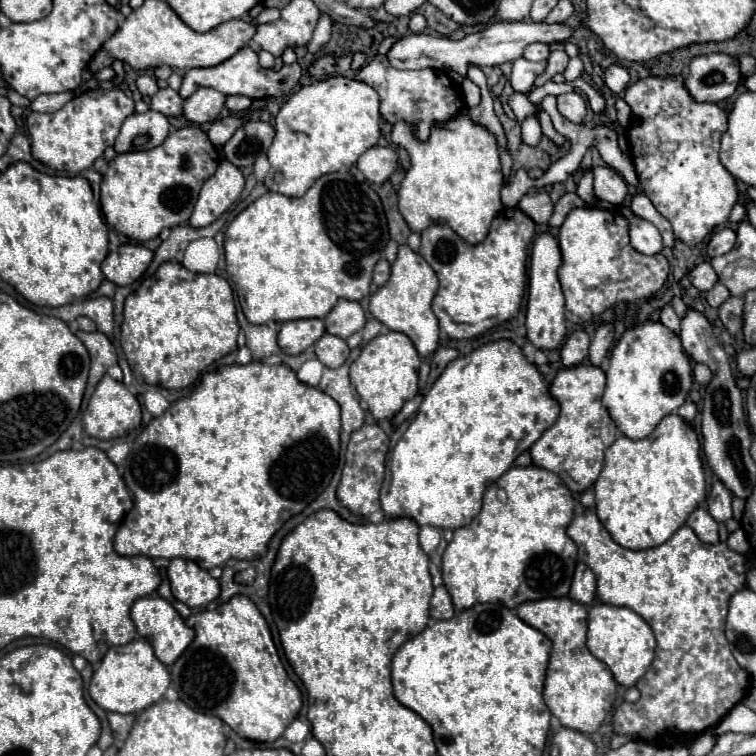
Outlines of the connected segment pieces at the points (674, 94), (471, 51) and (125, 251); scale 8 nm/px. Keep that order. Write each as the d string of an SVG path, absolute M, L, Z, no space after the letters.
M682 76L676 78L644 78L636 84L628 86L624 92L624 100L630 104L634 112L634 120L626 130L630 142L630 154L634 168L638 172L638 180L644 186L646 196L652 200L654 208L672 224L674 236L688 246L702 242L708 234L712 234L718 226L728 222L730 210L738 200L738 188L732 174L718 160L720 152L720 136L726 130L726 112L716 104L698 104L690 98L684 88Z
M498 22L492 28L484 28L476 34L468 34L462 40L452 40L446 36L430 36L430 34L408 34L400 38L392 50L388 52L388 60L394 68L426 68L438 66L446 70L454 70L460 76L466 76L466 68L470 64L476 66L498 66L504 62L514 62L522 56L522 50L532 42L542 44L562 44L574 34L574 28L566 24L536 24L536 22Z
M124 244L116 252L110 252L102 264L106 280L116 286L130 286L136 282L152 262L154 252L142 244Z

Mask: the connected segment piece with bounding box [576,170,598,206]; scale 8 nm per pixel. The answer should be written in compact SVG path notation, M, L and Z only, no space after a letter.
M586 170L584 176L582 176L582 180L578 182L576 194L578 194L588 206L594 206L594 204L598 202L596 196L594 196L594 190L592 190L592 172L590 172L590 170Z

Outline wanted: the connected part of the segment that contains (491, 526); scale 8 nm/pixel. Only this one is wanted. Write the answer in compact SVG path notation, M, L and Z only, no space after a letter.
M512 466L504 472L484 494L480 514L468 524L454 530L454 540L446 546L442 556L444 586L452 596L458 610L466 610L478 602L502 602L508 608L516 608L522 602L542 598L568 596L570 582L576 568L576 544L568 538L566 528L574 518L574 498L558 474L538 466Z

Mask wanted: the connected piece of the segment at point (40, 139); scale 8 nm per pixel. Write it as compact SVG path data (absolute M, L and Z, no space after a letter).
M118 88L88 90L80 96L74 96L54 114L30 112L26 126L32 138L32 156L54 170L82 172L102 156L104 148L114 144L122 122L130 114L134 114L134 100Z

